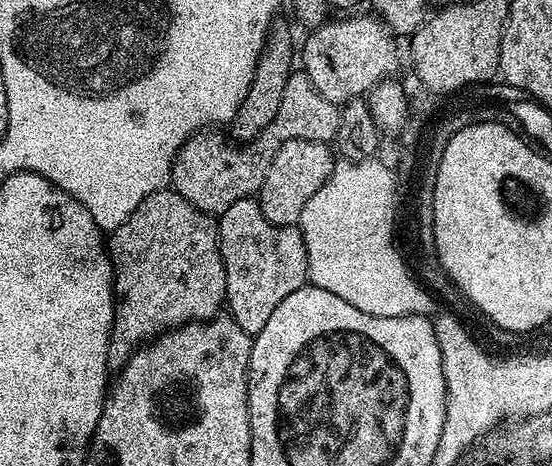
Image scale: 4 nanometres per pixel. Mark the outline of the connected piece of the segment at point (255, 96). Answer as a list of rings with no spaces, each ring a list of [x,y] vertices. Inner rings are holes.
[[[280,21],[274,22],[269,28],[269,34],[265,36],[265,44],[261,50],[259,61],[255,65],[251,85],[231,120],[234,135],[232,135],[232,138],[238,144],[252,144],[252,139],[256,135],[264,136],[268,132],[271,121],[275,121],[275,113],[279,113],[279,105],[283,101],[283,89],[287,85],[291,72],[294,70],[293,63],[295,67],[293,35],[289,32],[287,24],[280,23]]]

